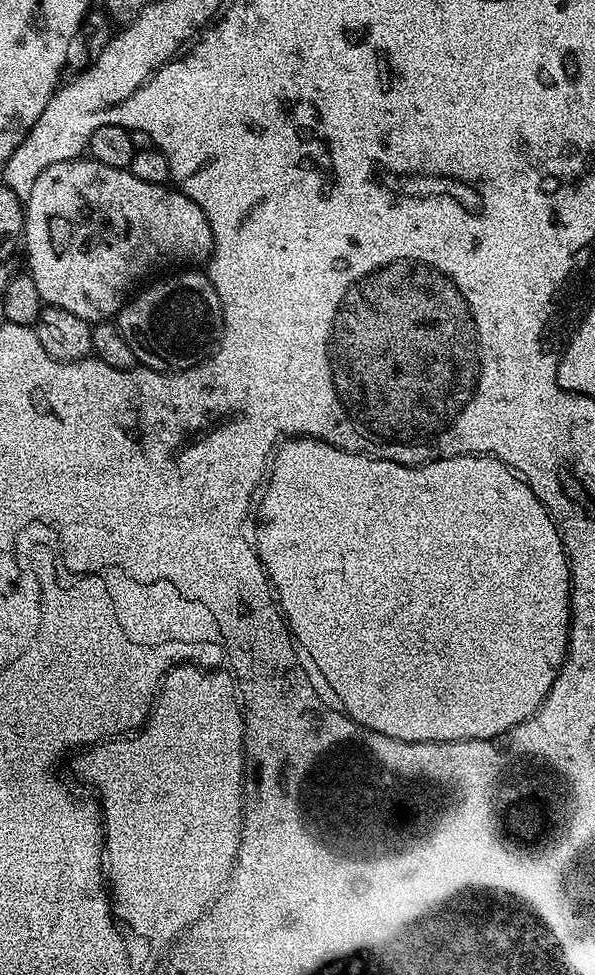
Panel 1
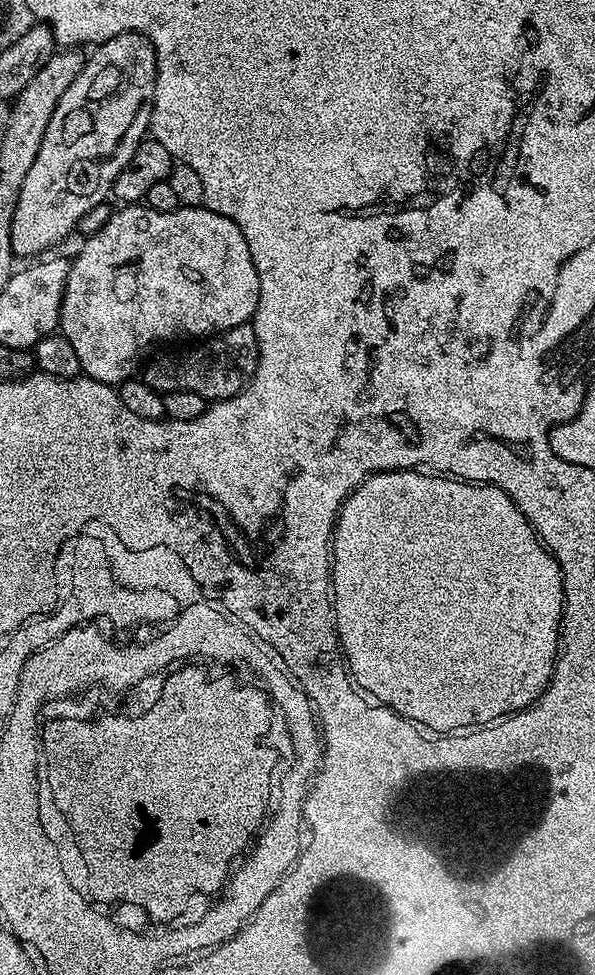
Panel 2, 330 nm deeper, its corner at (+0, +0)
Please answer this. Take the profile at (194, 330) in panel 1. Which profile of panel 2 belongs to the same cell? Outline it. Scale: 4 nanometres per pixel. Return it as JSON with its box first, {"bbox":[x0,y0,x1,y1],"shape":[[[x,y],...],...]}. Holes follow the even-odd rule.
{"bbox":[142,323,260,402],"shape":[[[251,323],[234,326],[230,330],[213,334],[193,344],[196,344],[193,348],[172,352],[169,356],[157,355],[143,369],[142,378],[146,386],[161,394],[170,392],[202,394],[204,401],[215,402],[236,396],[252,380],[260,351]]]}

